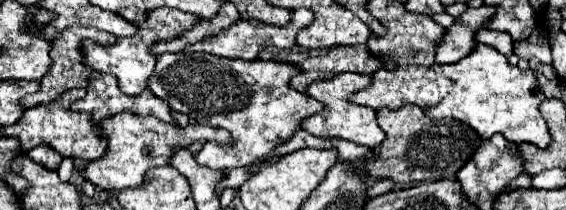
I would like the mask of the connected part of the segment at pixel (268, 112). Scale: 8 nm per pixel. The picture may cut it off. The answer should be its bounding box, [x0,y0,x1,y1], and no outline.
[152,52,324,170]

